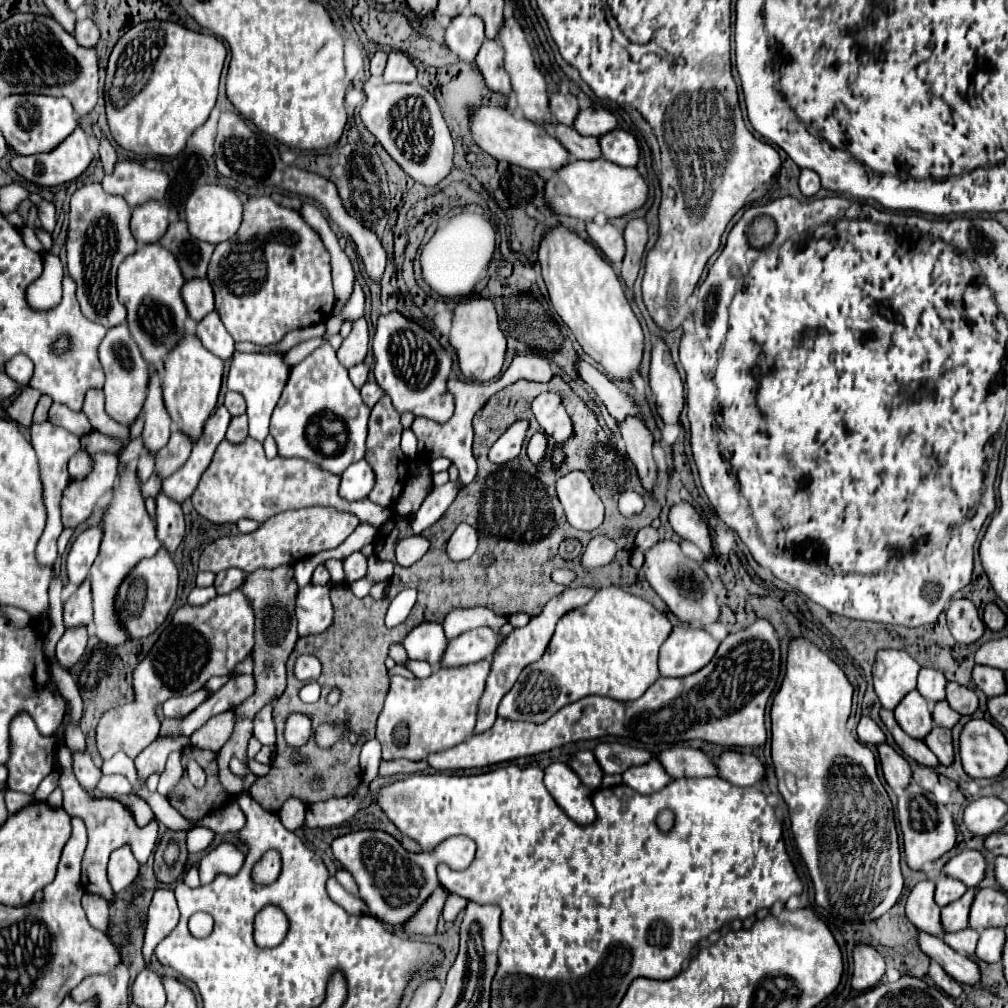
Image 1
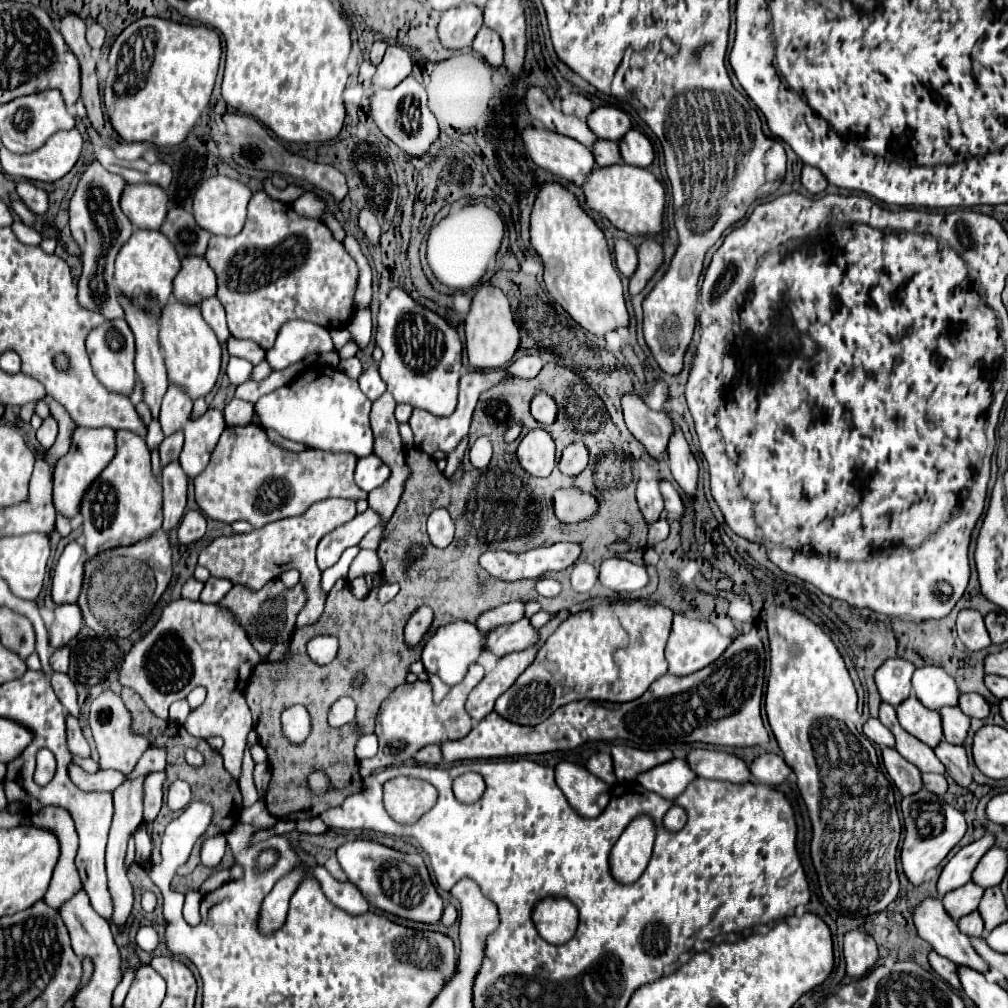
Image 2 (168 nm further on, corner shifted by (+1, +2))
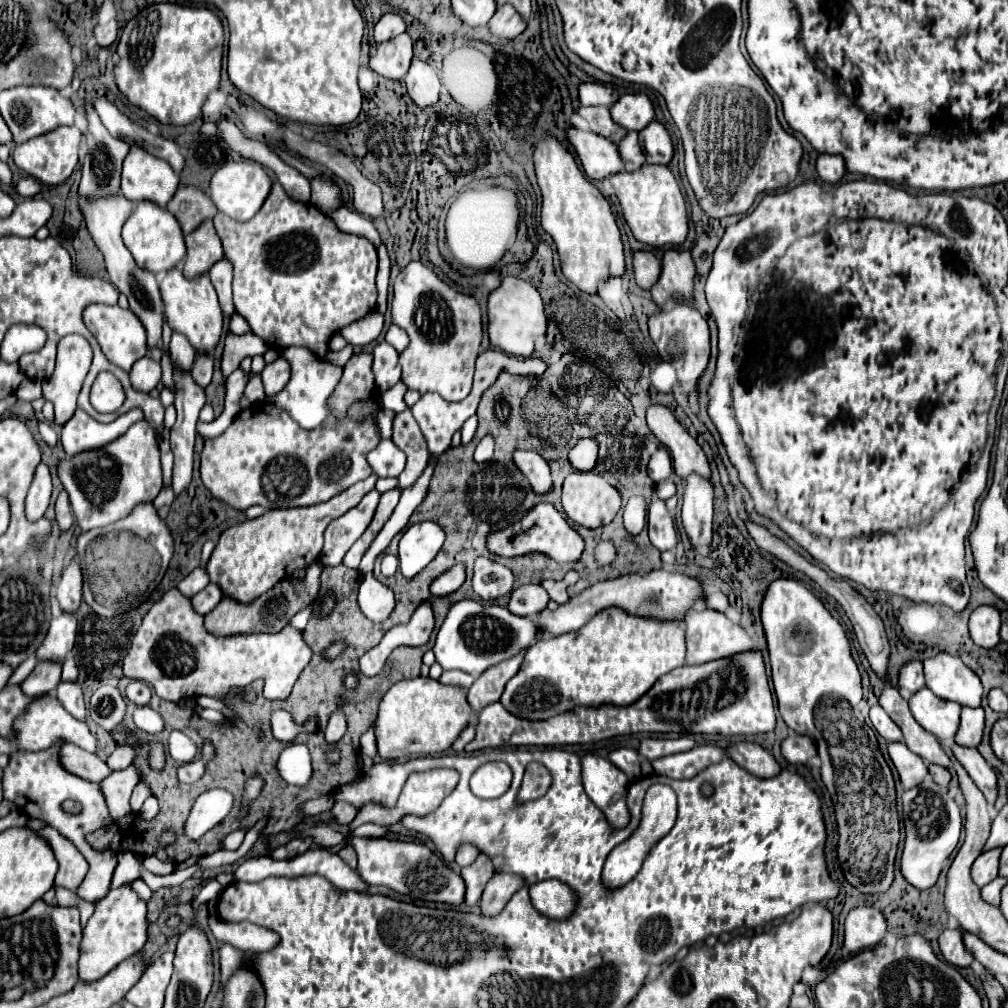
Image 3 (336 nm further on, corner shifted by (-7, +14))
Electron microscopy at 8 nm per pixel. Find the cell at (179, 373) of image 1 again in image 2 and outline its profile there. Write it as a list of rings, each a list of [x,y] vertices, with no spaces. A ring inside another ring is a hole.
[[[172,299],[160,315],[160,349],[166,359],[168,379],[182,385],[192,399],[204,397],[212,391],[216,377],[220,373],[222,349],[212,333],[210,325],[204,321],[198,305],[188,305]]]

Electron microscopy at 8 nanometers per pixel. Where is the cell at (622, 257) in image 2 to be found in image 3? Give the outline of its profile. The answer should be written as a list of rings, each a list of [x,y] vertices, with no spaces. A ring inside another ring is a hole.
[[[634,251],[632,261],[636,283],[642,289],[650,289],[652,281],[656,281],[656,277],[660,275],[660,259],[652,251]]]

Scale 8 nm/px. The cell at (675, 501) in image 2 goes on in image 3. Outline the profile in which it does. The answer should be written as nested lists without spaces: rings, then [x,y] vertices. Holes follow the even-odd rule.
[[[658,449],[654,451],[654,455],[650,457],[650,463],[648,463],[648,475],[652,477],[654,483],[660,483],[664,479],[670,479],[674,473],[672,469],[672,459],[668,455],[666,449]]]

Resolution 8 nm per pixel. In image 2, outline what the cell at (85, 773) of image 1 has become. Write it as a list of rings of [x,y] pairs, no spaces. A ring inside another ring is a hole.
[[[66,715],[66,737],[68,737],[70,753],[76,753],[80,757],[90,757],[90,747],[82,735],[78,719],[72,715]]]

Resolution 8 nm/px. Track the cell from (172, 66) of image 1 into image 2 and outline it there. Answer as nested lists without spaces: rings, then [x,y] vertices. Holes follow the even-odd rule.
[[[142,17],[128,25],[110,49],[110,73],[104,85],[104,105],[112,127],[126,141],[150,141],[158,147],[180,145],[208,107],[220,63],[220,37],[204,25],[184,25],[160,17]]]

